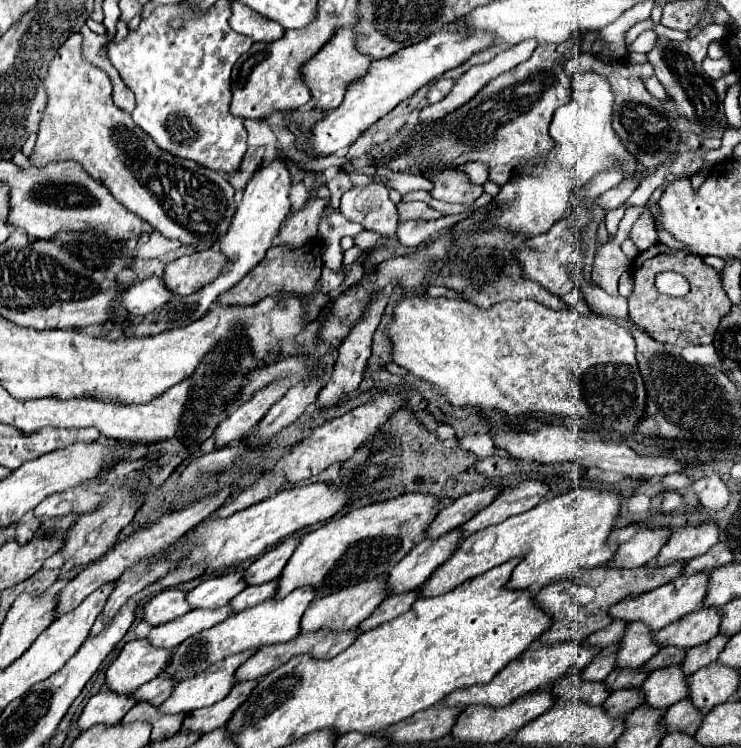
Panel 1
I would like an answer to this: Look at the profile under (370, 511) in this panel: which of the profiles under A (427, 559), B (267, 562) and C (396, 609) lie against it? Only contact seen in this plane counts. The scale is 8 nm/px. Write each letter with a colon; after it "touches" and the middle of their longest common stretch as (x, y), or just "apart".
A: touches (406, 554)
B: touches (290, 556)
C: apart

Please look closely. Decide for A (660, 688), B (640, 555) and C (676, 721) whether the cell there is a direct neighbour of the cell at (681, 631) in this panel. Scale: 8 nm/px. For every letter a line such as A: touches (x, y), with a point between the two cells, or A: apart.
A: apart
B: apart
C: apart

